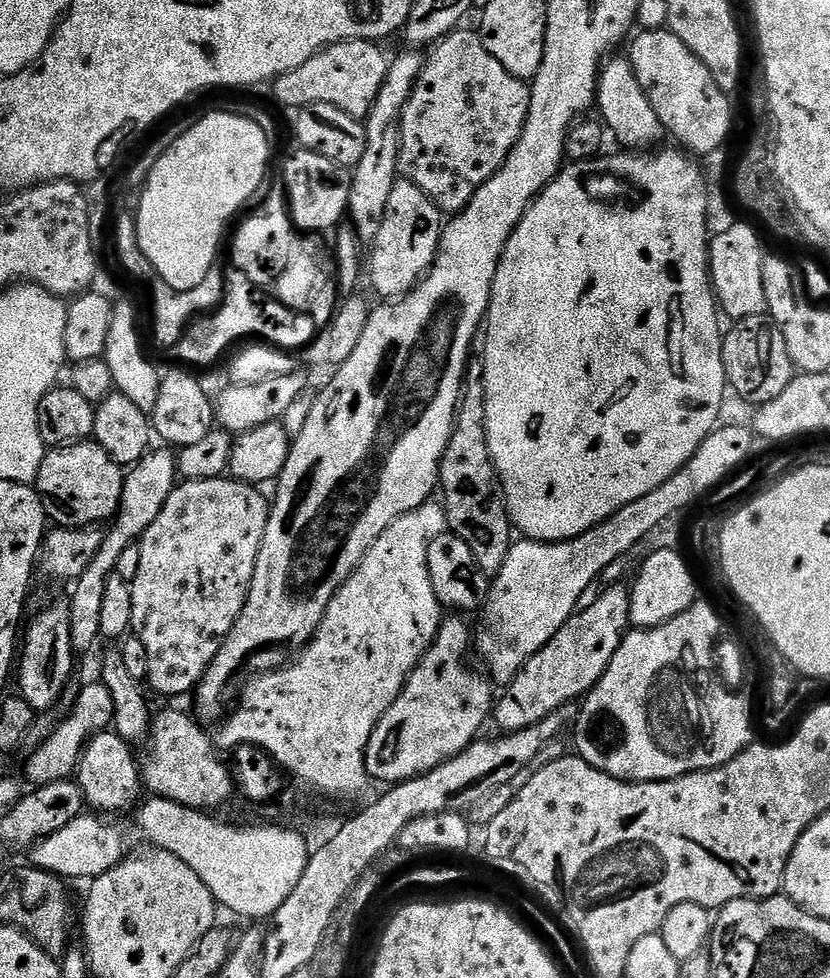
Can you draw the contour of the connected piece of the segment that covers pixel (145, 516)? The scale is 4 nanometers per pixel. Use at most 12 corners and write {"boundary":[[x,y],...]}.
{"boundary":[[149,450],[125,475],[120,510],[71,585],[70,642],[101,639],[106,582],[177,486],[177,457]]}

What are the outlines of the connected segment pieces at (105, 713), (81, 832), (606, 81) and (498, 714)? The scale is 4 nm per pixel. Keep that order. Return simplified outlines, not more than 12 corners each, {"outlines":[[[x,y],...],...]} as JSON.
{"outlines":[[[103,682],[77,691],[71,712],[27,753],[39,786],[73,779],[89,740],[111,725]],[[81,814],[36,841],[31,867],[91,882],[129,855],[128,828]],[[631,59],[596,81],[599,119],[624,150],[648,150],[660,119]],[[627,583],[522,666],[494,704],[526,730],[595,688],[629,631]]]}

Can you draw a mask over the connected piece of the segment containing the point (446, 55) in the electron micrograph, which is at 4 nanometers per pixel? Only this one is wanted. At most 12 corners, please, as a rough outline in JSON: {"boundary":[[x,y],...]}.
{"boundary":[[479,31],[427,53],[399,175],[464,209],[526,126],[531,87]]}

